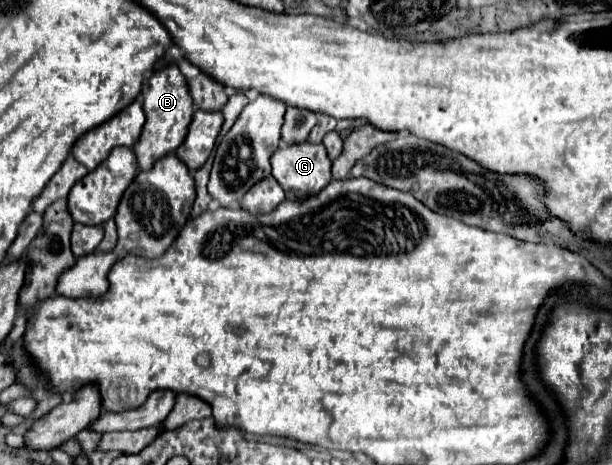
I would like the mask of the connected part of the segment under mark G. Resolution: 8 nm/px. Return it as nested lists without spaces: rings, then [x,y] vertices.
[[[298,143],[282,145],[270,157],[272,177],[282,185],[286,193],[316,195],[332,181],[330,159],[322,145]]]

